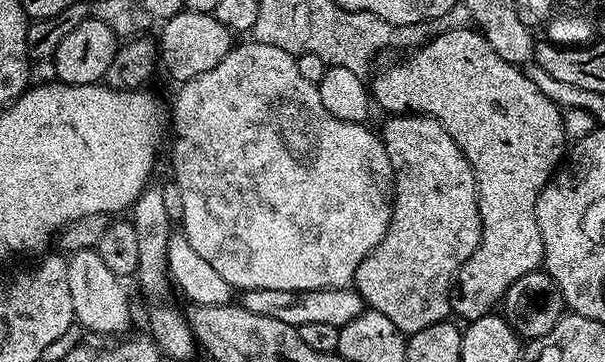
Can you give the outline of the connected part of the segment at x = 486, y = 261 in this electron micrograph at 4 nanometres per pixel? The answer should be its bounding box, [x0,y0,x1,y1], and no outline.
[371,28,567,323]

